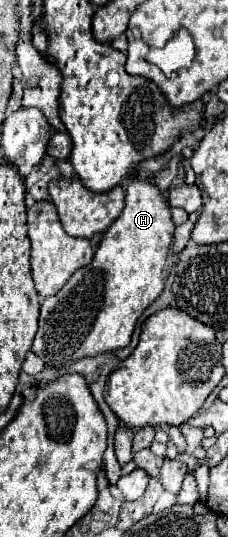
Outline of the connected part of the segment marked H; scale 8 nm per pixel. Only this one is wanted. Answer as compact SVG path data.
M139 177L131 179L125 195L125 207L121 215L107 229L93 261L87 267L79 269L57 295L47 297L43 301L39 331L35 335L31 351L39 355L47 367L63 367L85 357L95 357L99 353L113 353L117 349L127 347L137 319L161 295L165 287L173 233L175 233L175 225L171 221L171 207L165 203L163 193L151 181L141 181Z

